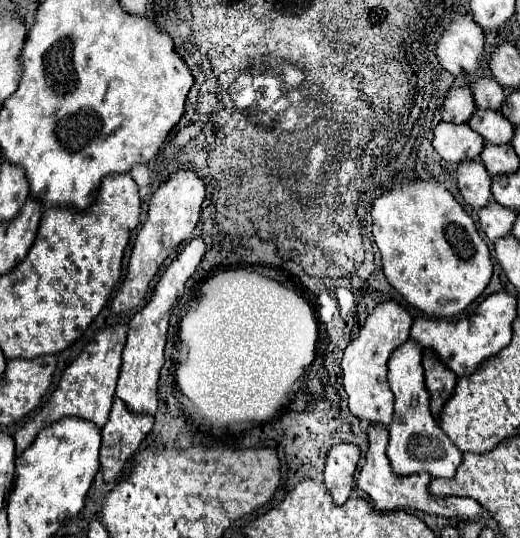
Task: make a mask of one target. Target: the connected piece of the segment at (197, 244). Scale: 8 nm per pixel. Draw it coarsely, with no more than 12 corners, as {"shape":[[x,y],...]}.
{"shape":[[184,245],[134,313],[116,395],[156,413],[170,311],[204,253]]}

